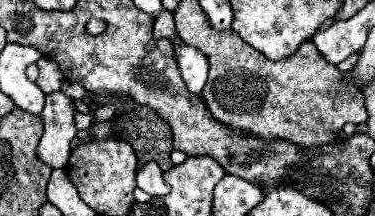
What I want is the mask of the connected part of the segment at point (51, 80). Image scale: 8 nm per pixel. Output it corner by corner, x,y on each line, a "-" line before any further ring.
40,58
38,62
38,68
40,68
40,76
36,80
38,88
44,92
44,94
52,94
56,90
60,90
62,82
64,82
64,74
60,72
58,64
54,60
48,60
48,58

